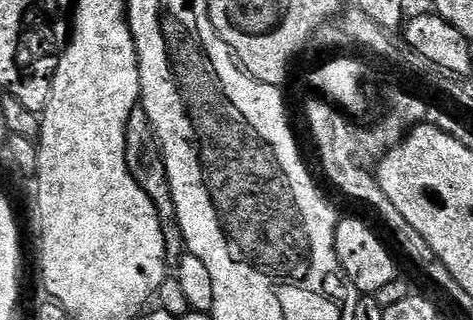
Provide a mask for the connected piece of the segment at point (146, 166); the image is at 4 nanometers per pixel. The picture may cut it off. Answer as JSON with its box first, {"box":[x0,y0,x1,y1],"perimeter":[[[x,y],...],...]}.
{"box":[125,105,186,270],"perimeter":[[[137,105],[128,117],[125,129],[125,159],[132,179],[147,193],[148,198],[155,204],[156,214],[159,216],[160,227],[163,230],[165,264],[168,269],[175,270],[186,253],[182,229],[179,228],[178,212],[175,208],[174,197],[171,196],[170,180],[167,176],[165,158],[161,154],[160,142],[156,138],[153,126],[150,124],[146,110]]]}

